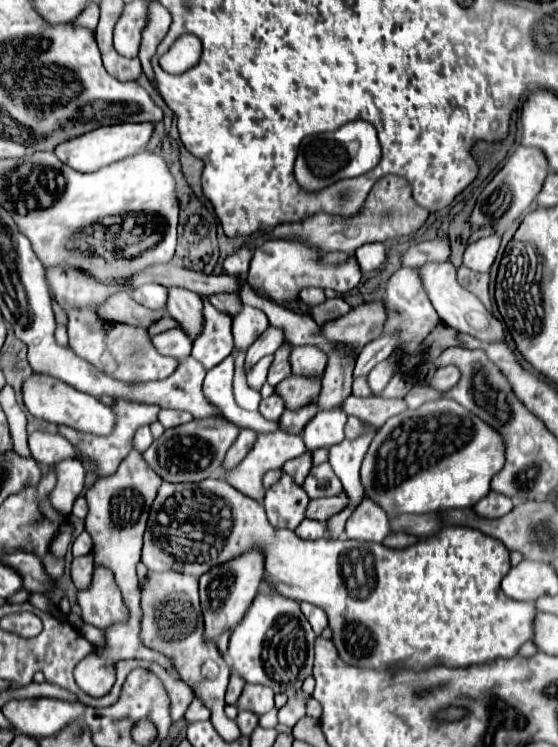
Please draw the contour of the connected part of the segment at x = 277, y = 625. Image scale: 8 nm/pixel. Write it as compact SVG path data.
M258 594L250 606L250 610L246 612L244 620L232 630L230 634L230 646L228 646L228 656L232 660L232 666L238 674L242 674L242 678L250 684L264 684L270 686L274 692L288 692L292 694L292 690L296 692L304 678L308 674L312 674L312 662L314 662L314 640L316 634L312 632L312 626L308 624L306 616L300 610L300 604L294 600L288 600L280 594Z

